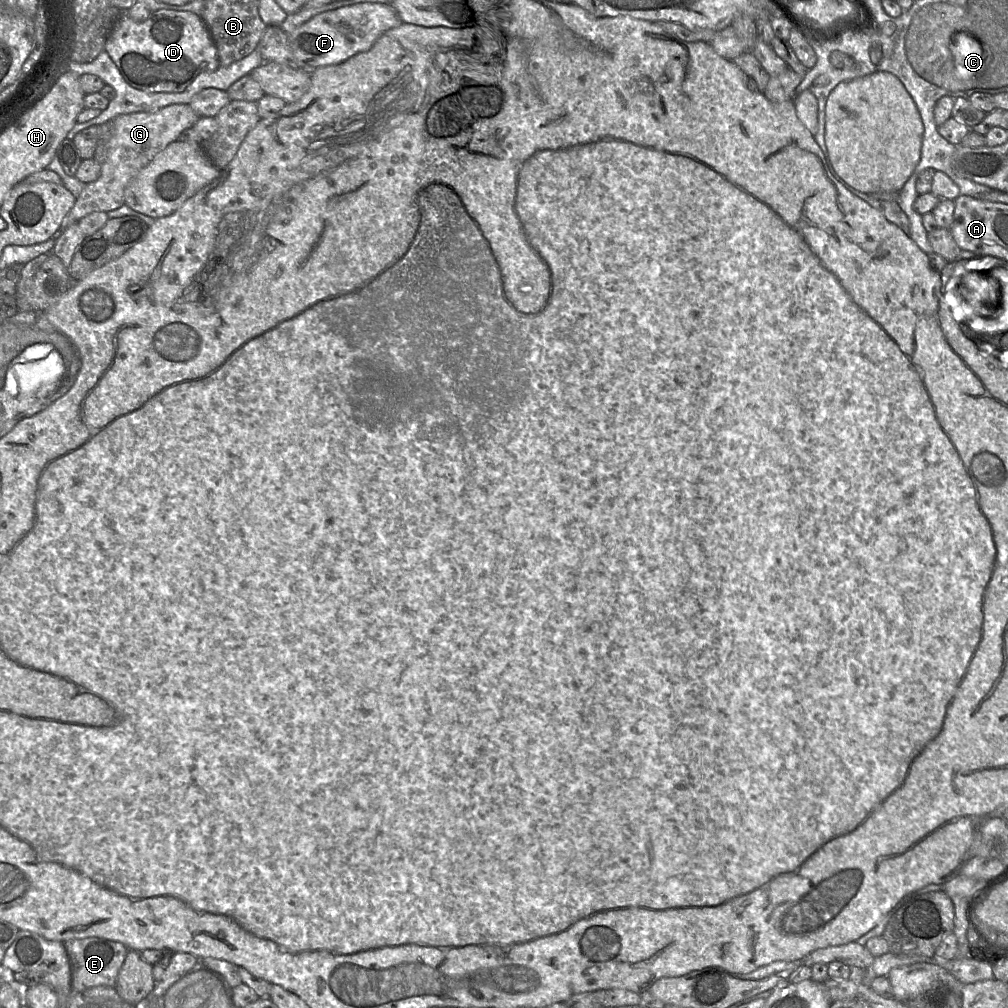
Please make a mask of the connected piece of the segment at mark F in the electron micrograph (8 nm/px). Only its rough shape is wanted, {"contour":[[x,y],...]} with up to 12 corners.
{"contour":[[390,4],[322,12],[287,34],[313,70],[368,51],[403,22]]}

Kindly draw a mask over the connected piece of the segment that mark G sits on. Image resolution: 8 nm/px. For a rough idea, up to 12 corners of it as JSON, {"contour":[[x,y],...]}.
{"contour":[[189,104],[118,115],[58,233],[125,204],[130,181],[199,116]]}

